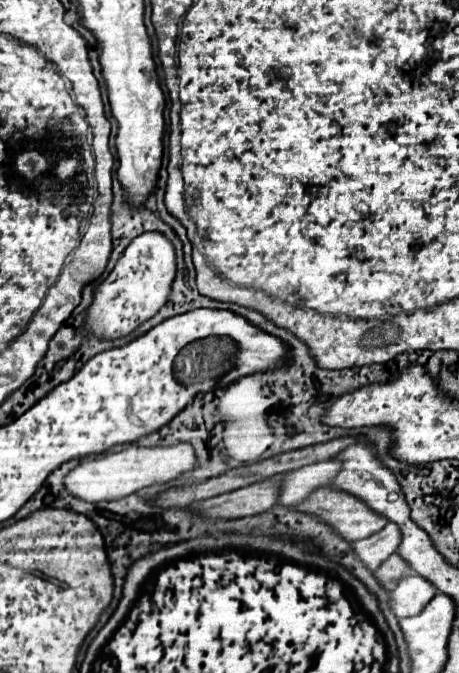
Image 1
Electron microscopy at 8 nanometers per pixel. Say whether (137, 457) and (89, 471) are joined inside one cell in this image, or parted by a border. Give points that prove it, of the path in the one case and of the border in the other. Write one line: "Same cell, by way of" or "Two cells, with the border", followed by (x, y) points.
Same cell, by way of (114, 465)

